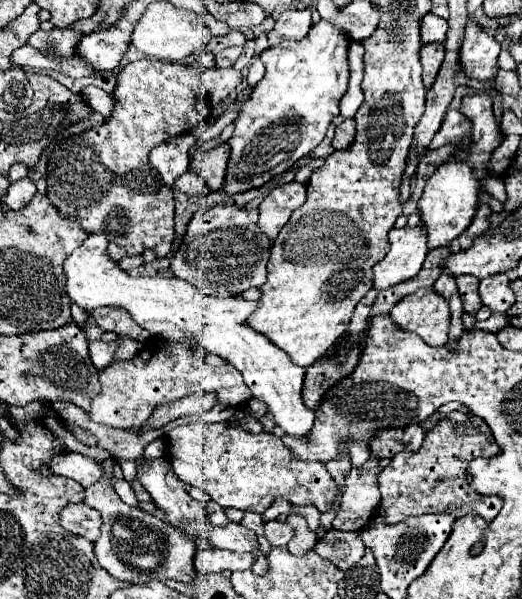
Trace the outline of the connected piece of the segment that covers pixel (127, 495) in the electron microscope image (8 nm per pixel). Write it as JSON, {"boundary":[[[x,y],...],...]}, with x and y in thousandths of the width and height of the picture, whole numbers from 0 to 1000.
{"boundary":[[[218,795],[213,796],[213,806],[216,806],[216,813],[220,813],[220,820],[228,823],[228,830],[243,840],[243,843],[262,843],[266,836],[262,836],[262,830],[259,830],[259,820],[251,816],[251,810],[236,800],[236,803],[224,803]]]}

